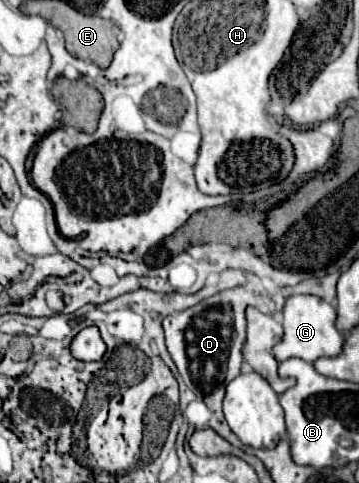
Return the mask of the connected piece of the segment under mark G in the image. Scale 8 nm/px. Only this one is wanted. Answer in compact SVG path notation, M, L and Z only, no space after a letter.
M295 294L289 296L285 306L283 306L283 338L279 344L273 346L273 356L283 362L289 358L301 358L305 362L315 362L321 356L337 356L341 354L343 348L343 336L335 328L335 308L317 298L317 296L305 296L305 294Z

